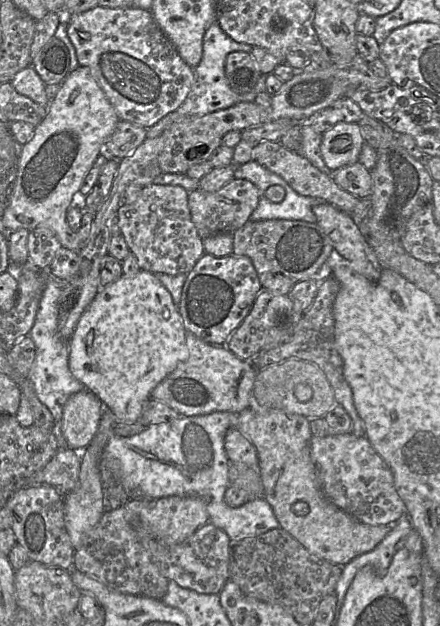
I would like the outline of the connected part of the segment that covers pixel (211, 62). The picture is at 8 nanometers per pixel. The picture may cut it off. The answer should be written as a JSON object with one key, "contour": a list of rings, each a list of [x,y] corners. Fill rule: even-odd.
{"contour":[[[213,22],[205,31],[203,36],[203,54],[200,63],[194,68],[194,81],[190,93],[183,104],[175,111],[170,112],[156,124],[146,129],[147,138],[156,138],[171,124],[184,120],[191,116],[203,116],[218,110],[223,110],[238,104],[239,102],[255,102],[258,93],[266,92],[265,81],[268,75],[261,74],[256,89],[247,94],[237,94],[234,92],[225,76],[226,57],[231,52],[251,53],[254,46],[240,43],[230,38],[220,27],[218,22]]]}

